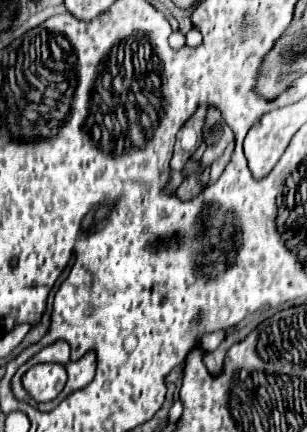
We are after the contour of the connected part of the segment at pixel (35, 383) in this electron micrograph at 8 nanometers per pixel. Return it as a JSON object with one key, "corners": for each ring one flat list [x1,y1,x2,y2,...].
{"corners":[[39,364,23,376,23,386,37,402,53,400,65,386,67,372,59,364]]}

